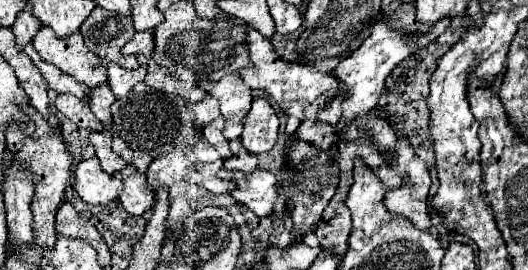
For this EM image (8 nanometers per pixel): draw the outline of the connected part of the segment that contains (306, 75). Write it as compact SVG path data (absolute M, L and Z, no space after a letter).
M248 28L246 30L246 48L248 48L248 54L250 54L250 60L254 66L250 68L244 68L244 70L238 70L242 82L250 88L250 90L262 90L266 92L278 106L280 110L286 114L286 116L294 116L298 118L300 122L306 118L304 110L306 106L314 104L314 100L318 100L320 96L332 92L332 98L328 98L328 102L320 108L316 120L318 122L326 122L330 124L332 128L338 128L340 122L342 122L342 104L348 100L348 92L342 92L340 88L344 88L344 84L332 76L332 74L320 74L316 70L312 70L310 66L306 64L296 64L296 62L286 62L282 60L274 46L270 44L270 40L262 38L260 32L256 32L254 28Z

